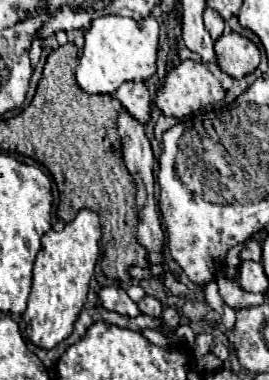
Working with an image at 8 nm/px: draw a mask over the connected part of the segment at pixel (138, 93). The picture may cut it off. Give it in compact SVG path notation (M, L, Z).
M126 82L118 88L114 98L122 104L122 108L126 108L130 112L130 116L134 116L134 120L138 120L142 126L146 126L146 122L150 120L150 102L152 100L150 100L150 92L144 84Z

